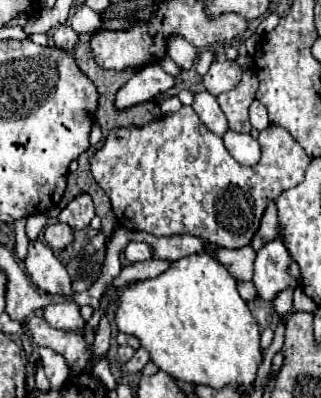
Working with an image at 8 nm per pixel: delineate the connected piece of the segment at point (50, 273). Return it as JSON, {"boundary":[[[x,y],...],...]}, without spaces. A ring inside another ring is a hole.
{"boundary":[[[40,240],[30,242],[28,258],[24,262],[30,280],[48,294],[72,294],[70,276],[62,262],[54,256],[52,248]]]}

